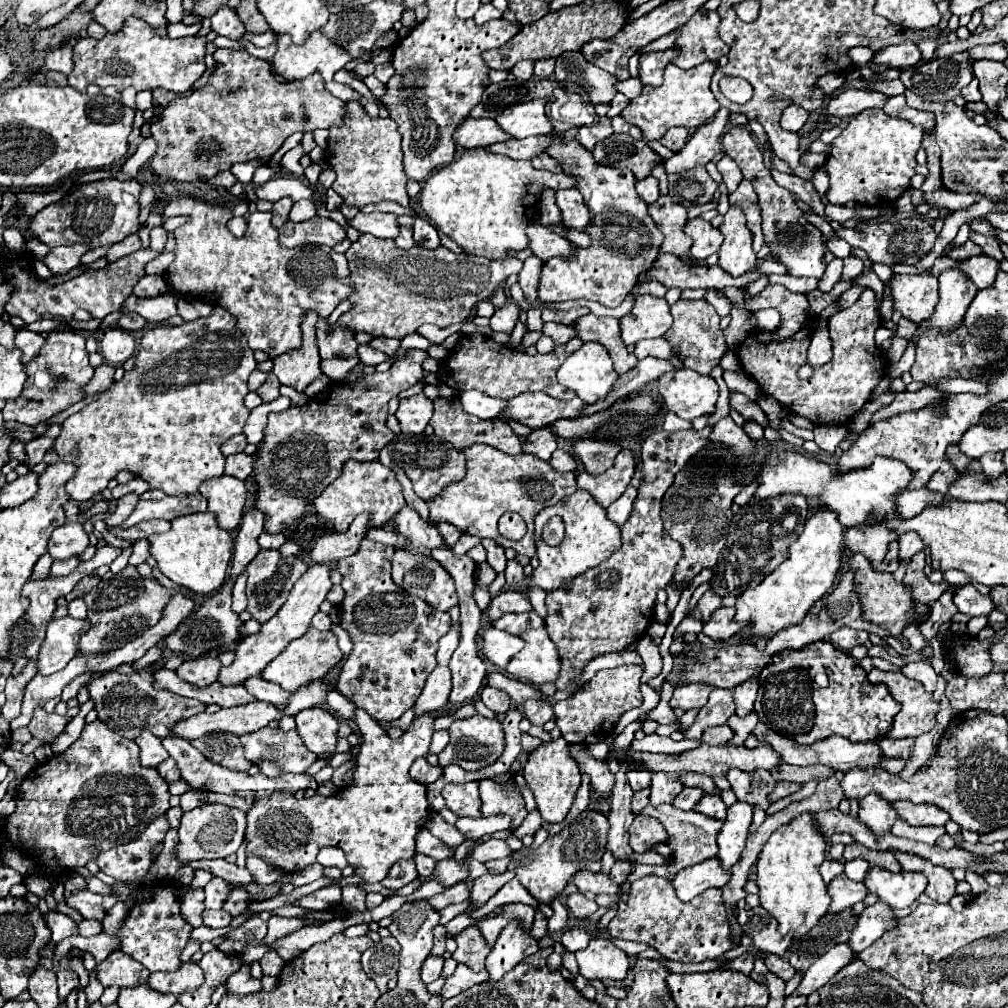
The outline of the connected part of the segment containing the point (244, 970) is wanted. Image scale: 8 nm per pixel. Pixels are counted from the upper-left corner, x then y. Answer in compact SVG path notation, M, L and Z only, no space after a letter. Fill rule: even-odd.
M242 965L238 969L238 973L228 977L228 993L246 995L246 993L256 993L260 989L262 989L262 983L260 983L260 979L254 979L250 975L250 965Z

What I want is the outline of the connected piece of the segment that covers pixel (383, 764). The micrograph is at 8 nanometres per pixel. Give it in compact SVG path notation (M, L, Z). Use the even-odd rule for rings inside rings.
M356 709L356 725L362 743L356 757L354 783L342 787L332 797L314 795L296 799L294 795L278 793L258 799L248 811L248 853L262 857L286 873L294 873L312 865L322 847L340 847L348 864L358 867L356 875L366 883L382 881L396 861L414 857L414 837L426 825L430 813L426 785L414 781L408 769L416 757L428 753L434 715L416 717L410 731L400 739L390 739L362 709Z

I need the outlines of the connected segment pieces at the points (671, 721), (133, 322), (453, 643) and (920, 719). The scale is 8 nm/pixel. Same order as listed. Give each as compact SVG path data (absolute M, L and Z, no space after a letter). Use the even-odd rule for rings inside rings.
M664 681L660 703L648 713L648 719L654 719L654 721L658 721L662 725L676 725L678 723L678 719L674 717L672 707L670 707L670 695L672 695L672 685L668 681Z
M122 311L122 317L118 319L118 325L120 325L124 331L138 331L138 329L146 327L146 319L140 317L140 315L134 313L134 311Z
M460 623L452 625L452 629L446 633L446 637L440 639L440 649L438 649L438 663L440 665L450 663L450 655L458 647L458 639L460 639Z
M872 669L868 679L870 683L886 683L892 697L902 705L894 717L894 725L888 733L890 737L918 737L936 725L938 703L932 695L926 695L922 684L904 677L902 673L880 669Z

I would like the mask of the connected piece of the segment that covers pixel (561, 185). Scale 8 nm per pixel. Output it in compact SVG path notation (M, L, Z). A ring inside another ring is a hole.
M466 149L460 159L434 171L424 181L420 199L424 215L452 241L464 247L466 253L506 259L508 249L522 251L528 247L526 209L528 217L534 217L533 206L538 203L542 189L570 189L574 187L574 181L572 175L538 171L530 161L514 161L504 155L492 155L486 149ZM456 183L460 183L460 187L456 187Z

